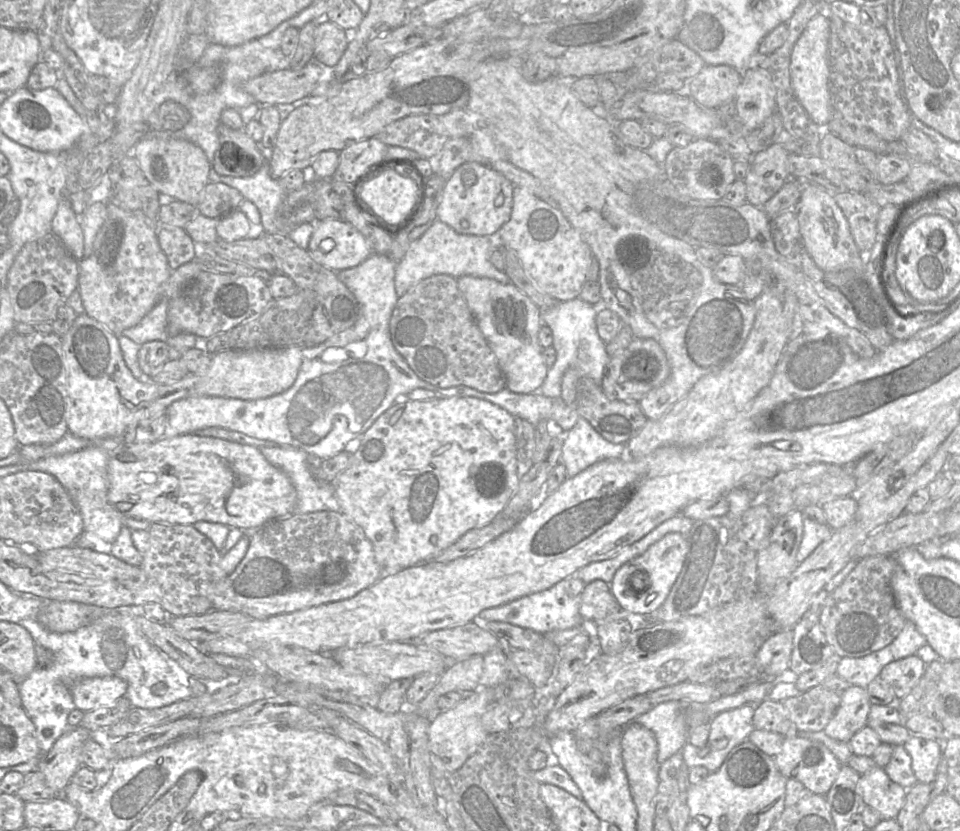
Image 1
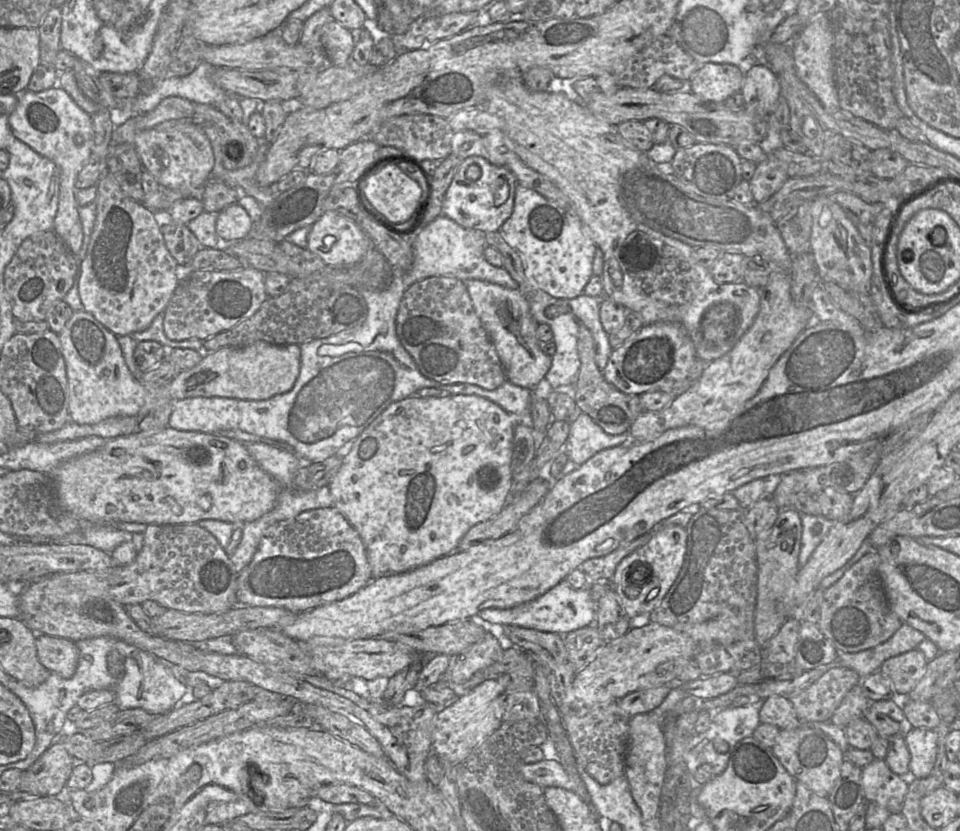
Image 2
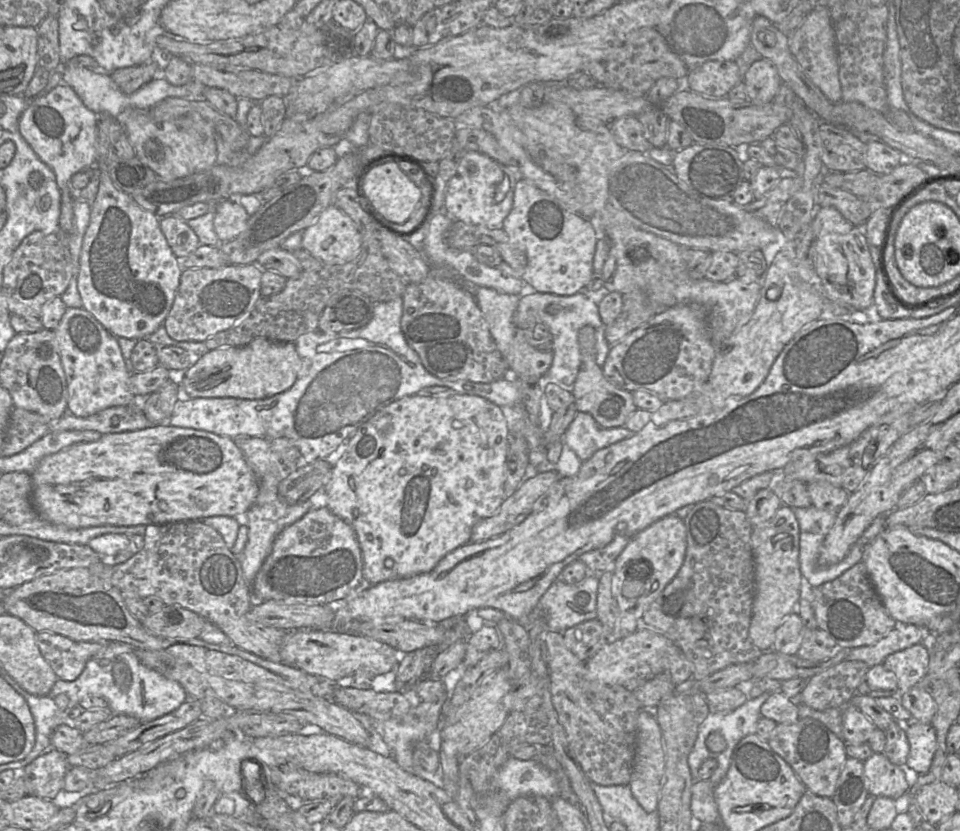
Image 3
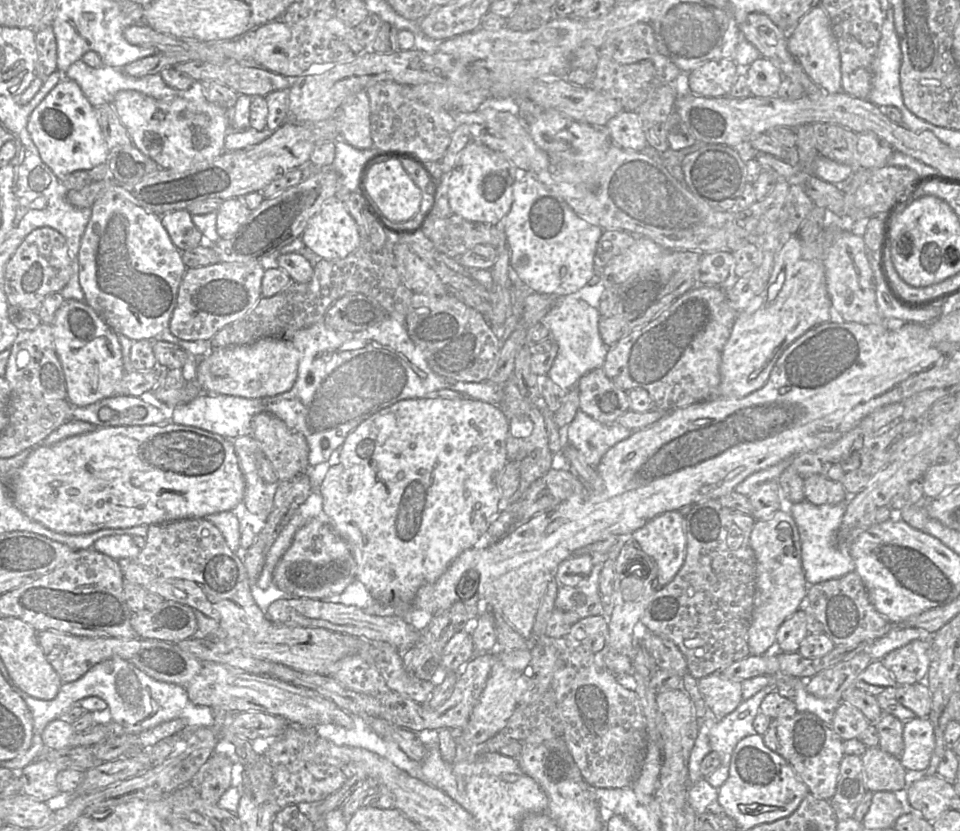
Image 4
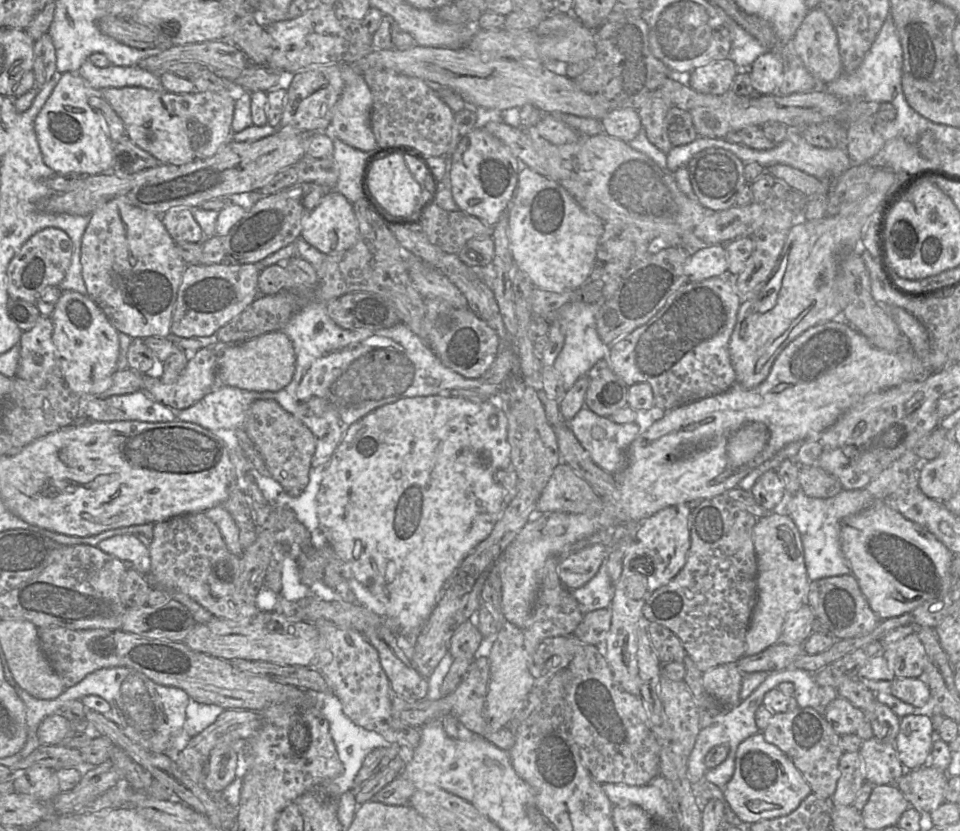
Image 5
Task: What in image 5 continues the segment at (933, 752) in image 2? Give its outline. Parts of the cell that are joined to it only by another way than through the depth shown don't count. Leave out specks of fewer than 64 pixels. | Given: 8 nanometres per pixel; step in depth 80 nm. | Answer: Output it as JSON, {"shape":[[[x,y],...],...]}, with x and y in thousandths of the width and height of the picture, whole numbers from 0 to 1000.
{"shape":[[[949,859],[939,864],[931,897],[944,927],[967,921],[974,888],[969,863]]]}

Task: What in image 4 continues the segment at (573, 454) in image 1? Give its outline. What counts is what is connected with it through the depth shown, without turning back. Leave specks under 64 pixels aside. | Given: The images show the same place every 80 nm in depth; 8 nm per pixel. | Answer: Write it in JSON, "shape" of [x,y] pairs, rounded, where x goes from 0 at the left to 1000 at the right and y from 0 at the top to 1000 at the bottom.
{"shape":[[[602,493],[586,523],[591,534],[599,538],[609,556],[621,563],[636,538],[656,526],[659,520],[643,508],[627,510]]]}

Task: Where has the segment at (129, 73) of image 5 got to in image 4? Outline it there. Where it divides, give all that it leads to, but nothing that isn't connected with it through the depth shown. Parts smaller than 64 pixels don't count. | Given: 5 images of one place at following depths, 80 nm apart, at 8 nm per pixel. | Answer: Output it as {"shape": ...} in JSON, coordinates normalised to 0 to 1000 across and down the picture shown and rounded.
{"shape":[[[85,72],[77,75],[67,88],[67,93],[78,97],[97,129],[117,125],[120,114],[134,108],[134,102],[152,102],[169,95],[167,89],[142,94],[132,90],[127,82],[107,79],[96,82]]]}

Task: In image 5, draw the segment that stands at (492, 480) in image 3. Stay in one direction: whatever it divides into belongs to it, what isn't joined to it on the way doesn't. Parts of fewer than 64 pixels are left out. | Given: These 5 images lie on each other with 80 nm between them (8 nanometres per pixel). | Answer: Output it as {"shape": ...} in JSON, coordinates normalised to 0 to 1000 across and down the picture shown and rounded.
{"shape":[[[460,475],[424,478],[397,489],[367,510],[347,545],[329,597],[333,639],[360,679],[359,696],[369,693],[401,729],[402,741],[415,750],[416,765],[435,764],[454,730],[467,697],[497,656],[510,644],[521,623],[524,616],[524,587],[517,578],[517,569],[532,563],[528,517],[529,504],[516,483],[494,484]]]}

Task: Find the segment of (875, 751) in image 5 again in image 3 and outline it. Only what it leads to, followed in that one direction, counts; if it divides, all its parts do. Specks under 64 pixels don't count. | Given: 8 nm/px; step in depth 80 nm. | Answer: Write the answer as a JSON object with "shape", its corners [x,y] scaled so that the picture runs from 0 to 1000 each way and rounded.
{"shape":[[[909,906],[900,916],[900,946],[906,957],[930,963],[947,949],[941,925],[930,919],[920,906]]]}

